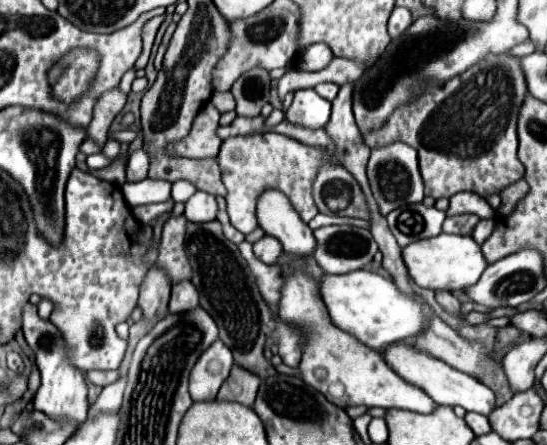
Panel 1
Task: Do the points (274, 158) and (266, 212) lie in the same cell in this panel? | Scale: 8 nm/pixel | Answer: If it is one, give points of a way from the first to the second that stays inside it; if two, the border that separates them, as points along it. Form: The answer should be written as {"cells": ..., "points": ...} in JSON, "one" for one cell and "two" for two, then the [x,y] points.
{"cells":"two","points":[[258,227],[256,201],[268,189],[280,190],[282,195],[287,196],[291,201],[292,207],[299,213],[303,222],[308,223]]}

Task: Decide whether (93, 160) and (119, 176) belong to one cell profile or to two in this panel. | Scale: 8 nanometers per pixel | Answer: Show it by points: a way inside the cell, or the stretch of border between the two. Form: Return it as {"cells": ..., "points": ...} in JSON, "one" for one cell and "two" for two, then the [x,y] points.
{"cells":"two","points":[[90,169],[102,170],[105,168],[109,168],[109,166],[113,164],[114,160]]}

